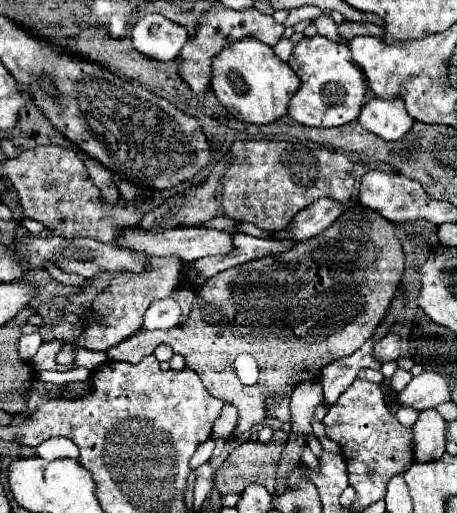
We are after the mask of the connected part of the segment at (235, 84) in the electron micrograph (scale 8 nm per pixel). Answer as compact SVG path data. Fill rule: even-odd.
M243 38L239 42L231 42L213 58L213 74L211 88L217 94L219 102L239 120L253 124L269 124L277 118L285 116L287 104L291 96L297 92L301 80L289 68L287 62L277 60L271 46Z

